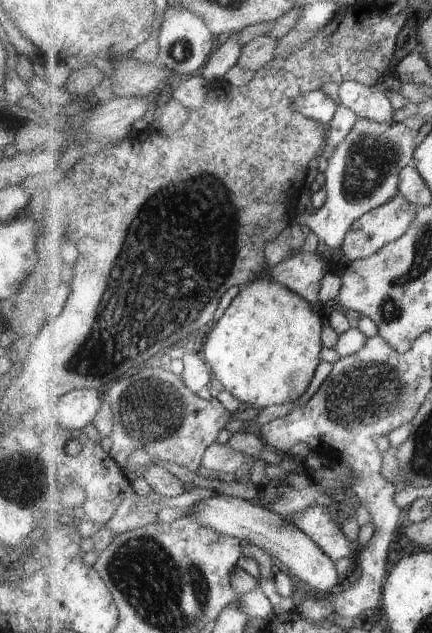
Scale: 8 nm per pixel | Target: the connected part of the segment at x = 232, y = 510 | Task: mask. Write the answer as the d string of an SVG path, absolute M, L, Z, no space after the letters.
M219 494L216 498L202 499L189 508L192 508L192 511L187 515L193 515L202 525L217 529L225 535L247 540L251 545L260 546L278 560L280 567L291 577L303 580L321 595L329 594L342 581L335 568L335 561L330 559L304 530L273 509L224 494Z

